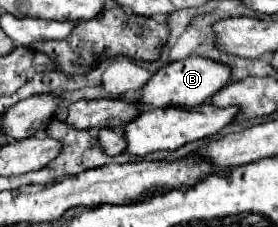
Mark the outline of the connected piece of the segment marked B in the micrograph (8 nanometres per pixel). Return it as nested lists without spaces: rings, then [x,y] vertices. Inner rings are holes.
[[[185,57],[181,61],[171,61],[163,65],[153,77],[143,85],[139,97],[135,99],[137,107],[147,109],[147,107],[197,107],[205,101],[209,101],[215,91],[223,89],[229,83],[231,69],[223,63],[205,59],[205,57]]]

